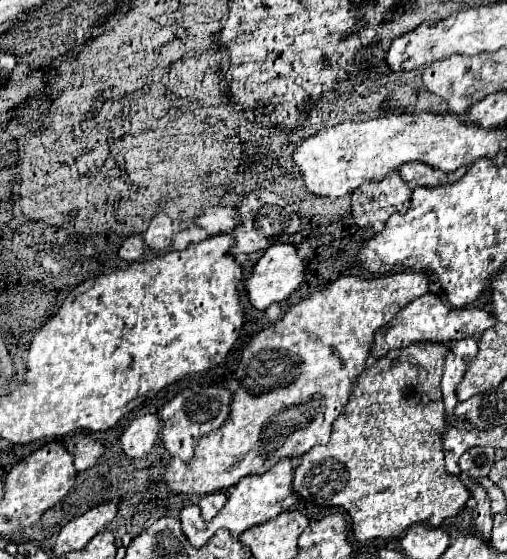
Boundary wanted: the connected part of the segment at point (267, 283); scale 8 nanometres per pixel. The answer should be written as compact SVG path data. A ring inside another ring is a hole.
M274 243L274 247L268 247L264 255L256 261L250 277L244 283L244 289L248 293L248 301L252 307L266 309L272 303L280 303L286 297L290 297L290 293L300 287L302 279L304 279L304 265L296 255L296 249L286 243Z

